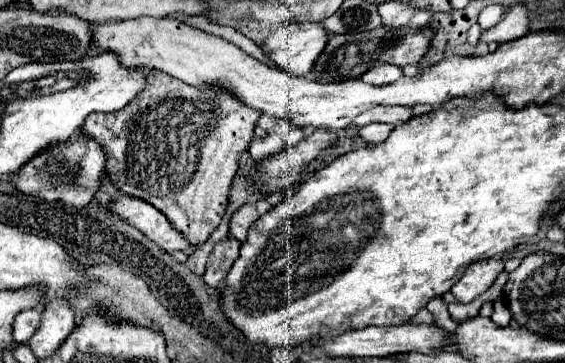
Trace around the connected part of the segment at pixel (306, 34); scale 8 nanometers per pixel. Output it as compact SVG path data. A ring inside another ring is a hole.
M291 21L275 29L261 45L261 51L279 69L305 77L327 41L327 31L319 23Z

